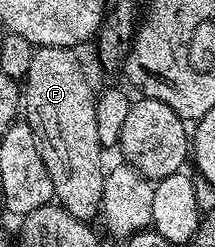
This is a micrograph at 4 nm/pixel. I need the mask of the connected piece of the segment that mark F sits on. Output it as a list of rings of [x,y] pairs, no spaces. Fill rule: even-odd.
[[[35,48],[32,64],[28,66],[28,75],[24,79],[24,120],[30,124],[38,140],[40,155],[44,159],[44,167],[48,167],[57,204],[64,206],[70,215],[89,222],[101,212],[106,169],[102,167],[104,150],[96,135],[96,89],[90,86],[81,63],[74,55],[74,49]]]

